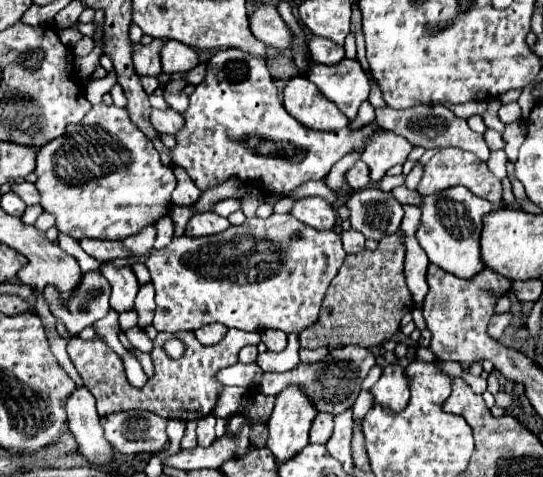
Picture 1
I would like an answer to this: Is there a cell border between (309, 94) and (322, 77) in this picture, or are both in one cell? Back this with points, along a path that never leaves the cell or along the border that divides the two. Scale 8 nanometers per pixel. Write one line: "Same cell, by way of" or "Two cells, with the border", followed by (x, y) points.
Two cells, with the border (304, 74), (310, 82), (316, 84), (318, 90), (328, 100), (335, 102), (335, 105), (351, 120)

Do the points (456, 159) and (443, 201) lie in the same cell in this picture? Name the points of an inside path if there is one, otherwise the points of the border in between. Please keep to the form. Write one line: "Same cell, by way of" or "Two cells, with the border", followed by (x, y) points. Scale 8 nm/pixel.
Two cells, with the border (423, 197), (453, 188), (454, 186), (464, 186), (472, 194), (478, 195), (478, 198), (488, 200), (488, 202), (496, 206)

